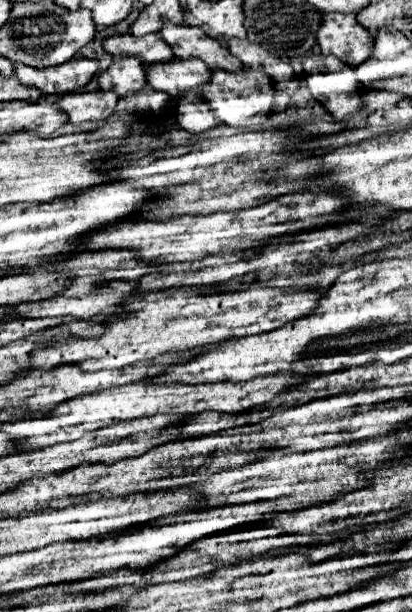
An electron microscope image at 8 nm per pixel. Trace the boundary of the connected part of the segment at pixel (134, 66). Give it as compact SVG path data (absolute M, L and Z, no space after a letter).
M115 57L113 63L99 75L101 91L115 91L121 97L129 91L141 91L145 85L145 65L137 57Z

